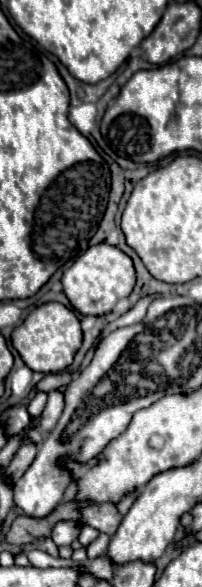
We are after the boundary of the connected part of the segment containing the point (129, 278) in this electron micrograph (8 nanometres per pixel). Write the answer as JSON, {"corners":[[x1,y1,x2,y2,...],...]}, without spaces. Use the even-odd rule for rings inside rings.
{"corners":[[100,242,96,246,90,246,62,276,64,294,72,302,72,306,80,314,90,316,104,316,108,314,120,298,130,296,136,282,136,272,132,258,124,254,120,248,110,246,106,242]]}

